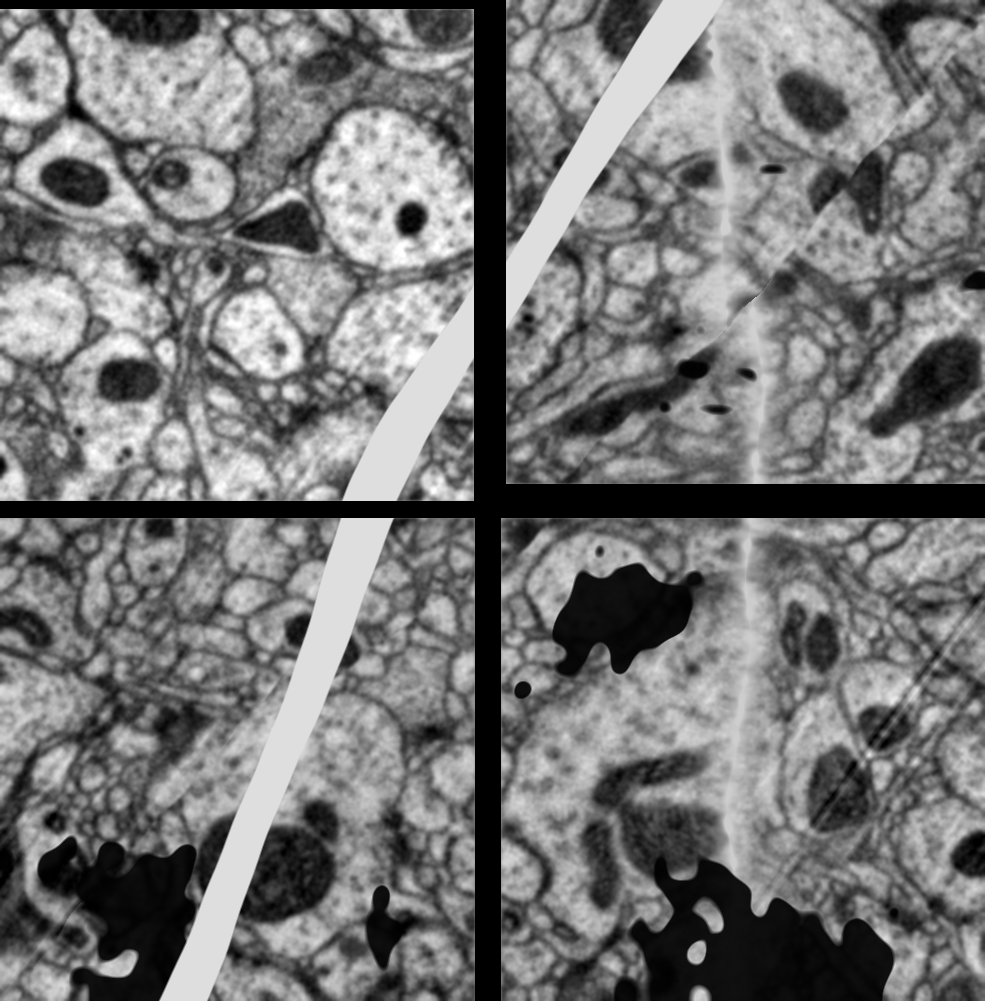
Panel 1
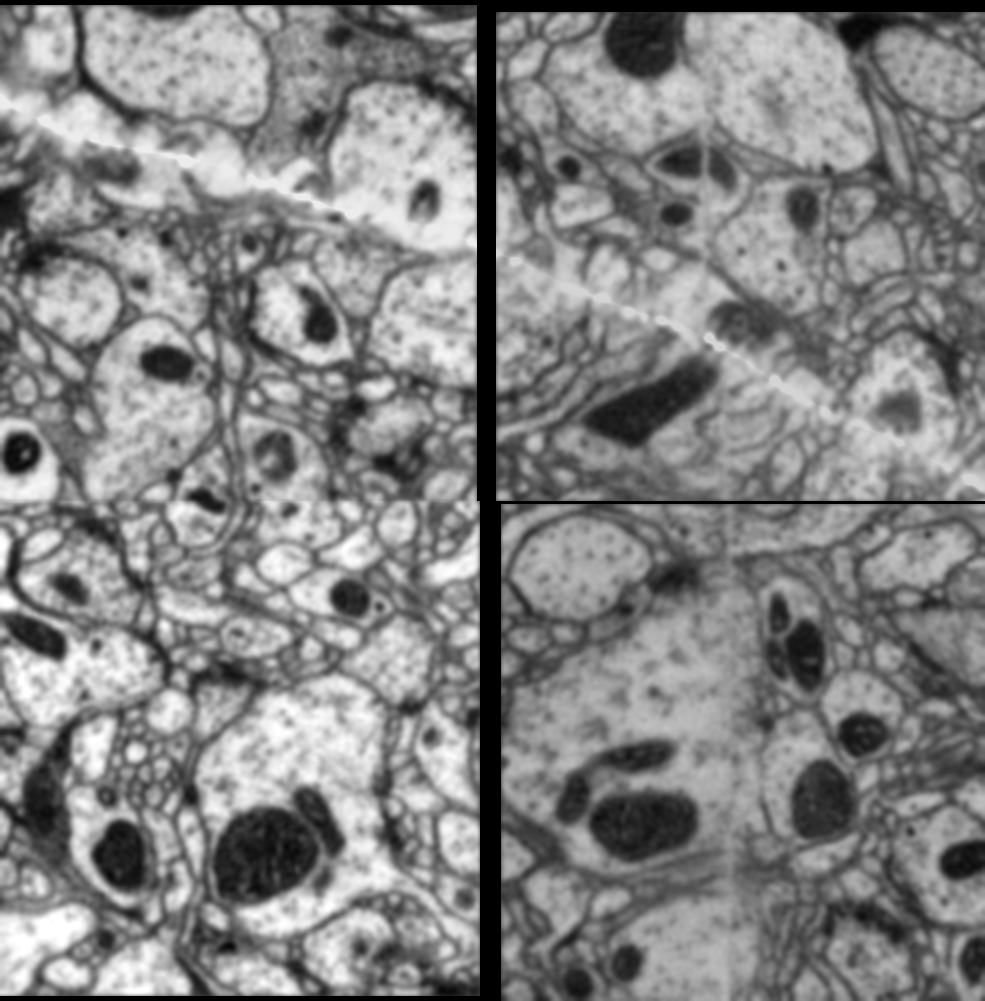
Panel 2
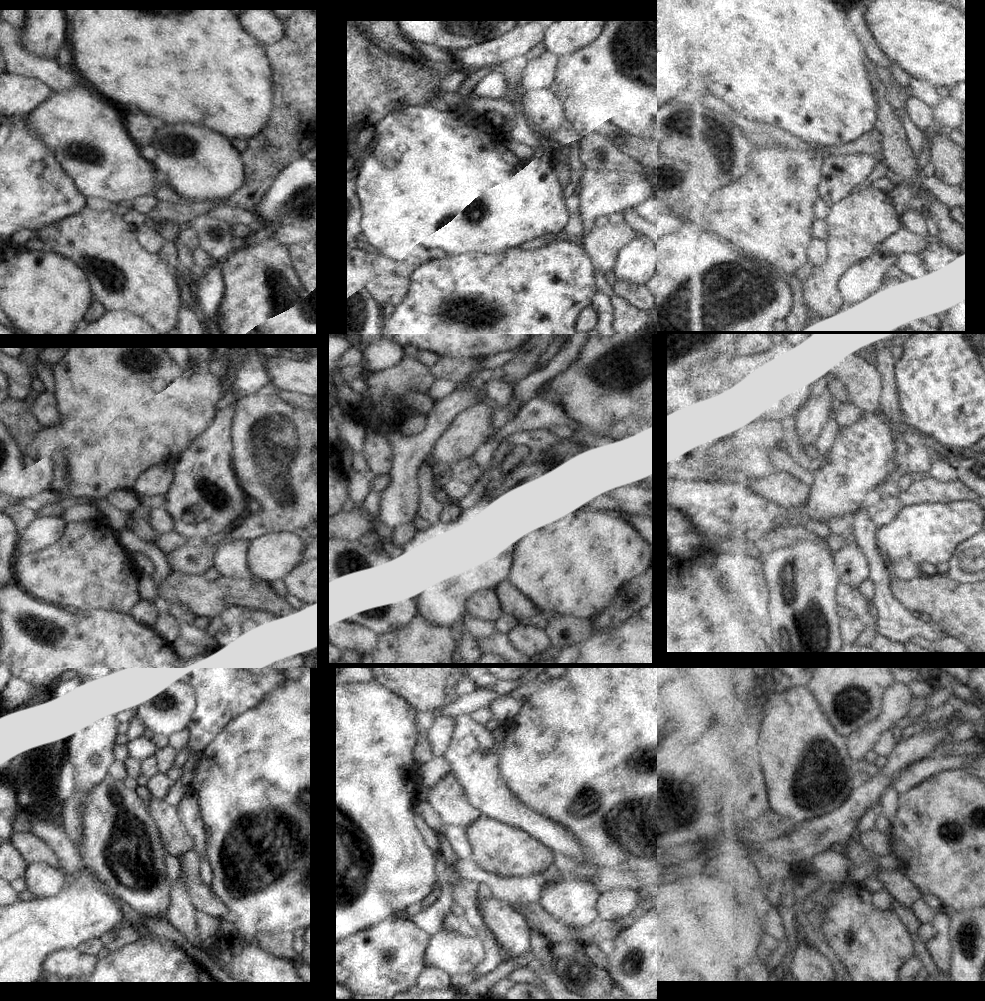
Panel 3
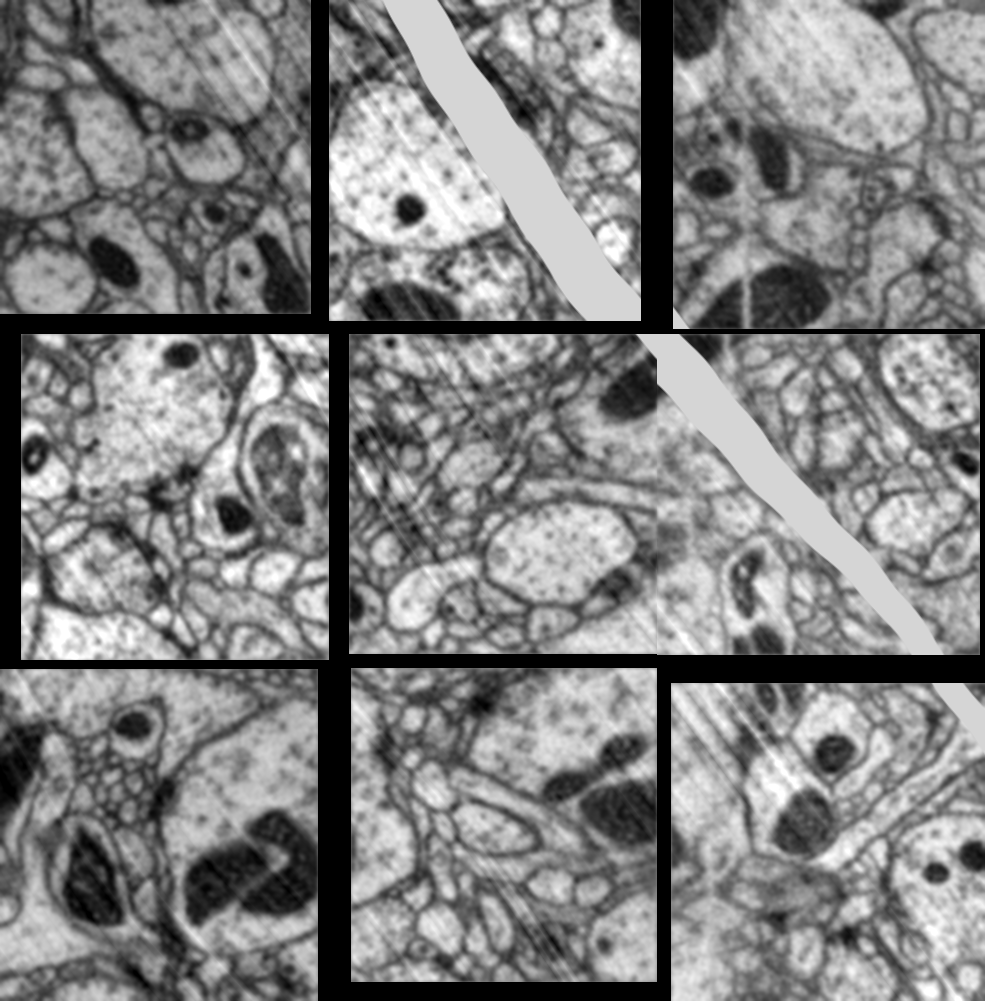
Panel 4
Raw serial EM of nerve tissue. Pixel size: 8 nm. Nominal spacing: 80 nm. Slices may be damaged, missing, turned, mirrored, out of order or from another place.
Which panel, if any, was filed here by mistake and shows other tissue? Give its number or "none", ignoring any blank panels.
none

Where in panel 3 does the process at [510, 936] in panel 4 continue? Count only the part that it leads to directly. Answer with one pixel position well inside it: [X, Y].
[513, 936]

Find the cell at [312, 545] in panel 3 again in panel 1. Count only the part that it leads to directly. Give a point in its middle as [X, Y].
[312, 580]

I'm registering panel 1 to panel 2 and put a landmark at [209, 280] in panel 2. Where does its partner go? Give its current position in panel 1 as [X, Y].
[171, 297]

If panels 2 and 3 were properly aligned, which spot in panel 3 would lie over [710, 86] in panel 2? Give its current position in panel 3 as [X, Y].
[703, 52]

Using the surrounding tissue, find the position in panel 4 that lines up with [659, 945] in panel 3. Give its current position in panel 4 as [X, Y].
[644, 949]

